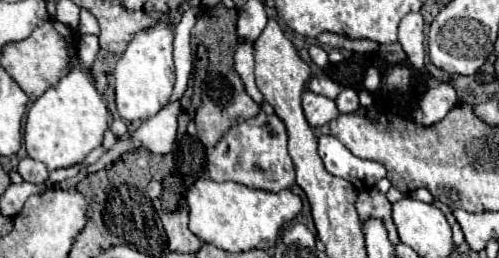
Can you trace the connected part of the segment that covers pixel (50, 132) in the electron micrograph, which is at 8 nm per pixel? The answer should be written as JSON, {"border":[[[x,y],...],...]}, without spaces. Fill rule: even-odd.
{"border":[[[82,36],[78,54],[78,66],[58,82],[58,86],[46,90],[28,110],[26,130],[24,130],[24,144],[28,156],[32,160],[44,162],[48,170],[68,168],[74,164],[82,164],[84,158],[102,144],[102,136],[108,130],[108,108],[102,96],[98,94],[96,86],[86,76],[86,66],[92,66],[98,54],[98,36]]]}

